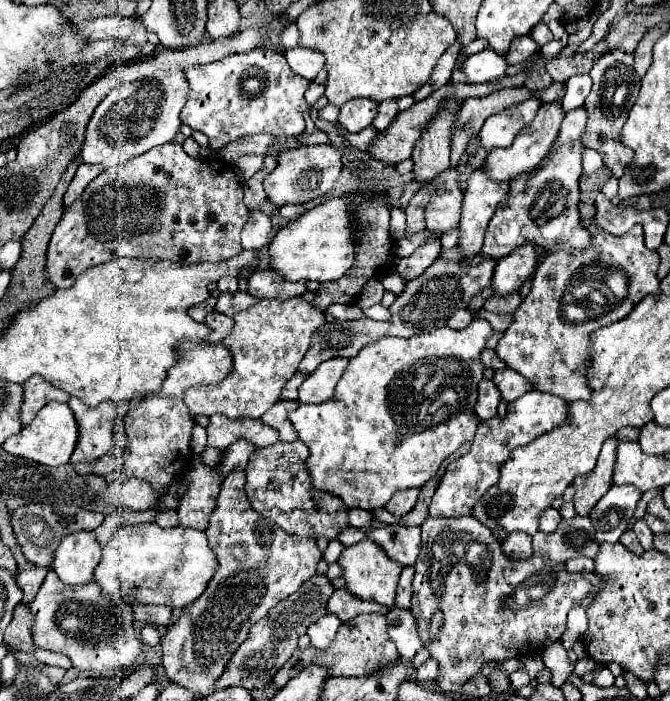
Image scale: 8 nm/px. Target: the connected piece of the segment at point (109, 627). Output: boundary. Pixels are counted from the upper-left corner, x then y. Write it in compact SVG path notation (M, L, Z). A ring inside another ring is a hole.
M49 571L35 601L29 603L29 609L35 615L35 643L41 649L67 655L75 669L109 673L125 667L137 669L145 663L145 643L135 633L135 617L129 603L123 603L123 599L119 599L119 605L111 603L111 599L101 595L97 583L65 585L53 571Z

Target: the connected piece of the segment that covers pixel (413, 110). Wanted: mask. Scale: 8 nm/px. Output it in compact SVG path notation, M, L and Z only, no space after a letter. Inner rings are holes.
M521 71L521 73L513 75L513 77L503 77L503 79L497 79L497 81L483 83L483 85L465 85L465 83L453 83L453 85L451 85L451 83L447 83L445 87L435 89L435 91L433 91L429 97L425 97L423 101L417 101L417 103L415 103L413 107L409 107L407 111L401 111L385 131L379 131L379 133L377 133L375 141L369 145L369 155L371 155L371 159L377 159L377 161L381 161L381 163L385 163L385 165L395 165L395 163L399 163L399 161L403 161L403 159L409 159L415 141L419 139L419 135L421 135L423 127L427 125L427 121L431 121L431 117L439 111L443 99L447 99L447 97L451 97L451 95L453 95L455 99L459 99L459 101L469 99L469 97L485 97L485 95L495 93L495 91L499 91L499 89L521 87L521 85L525 83L525 77L527 77L527 73Z

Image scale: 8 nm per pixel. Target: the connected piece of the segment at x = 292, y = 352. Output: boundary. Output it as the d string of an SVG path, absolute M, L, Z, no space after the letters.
M265 299L249 309L237 313L235 325L229 337L223 341L233 353L233 371L219 385L191 387L185 391L185 403L193 417L197 415L227 415L237 417L261 417L275 401L281 399L281 389L295 375L297 365L305 357L311 335L325 325L325 313L303 301L293 299Z

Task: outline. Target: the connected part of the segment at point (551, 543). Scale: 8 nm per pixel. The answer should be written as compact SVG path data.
M573 517L561 521L555 533L533 535L533 555L545 557L557 563L565 563L573 557L595 557L599 553L599 543L595 539L595 529L589 517Z

